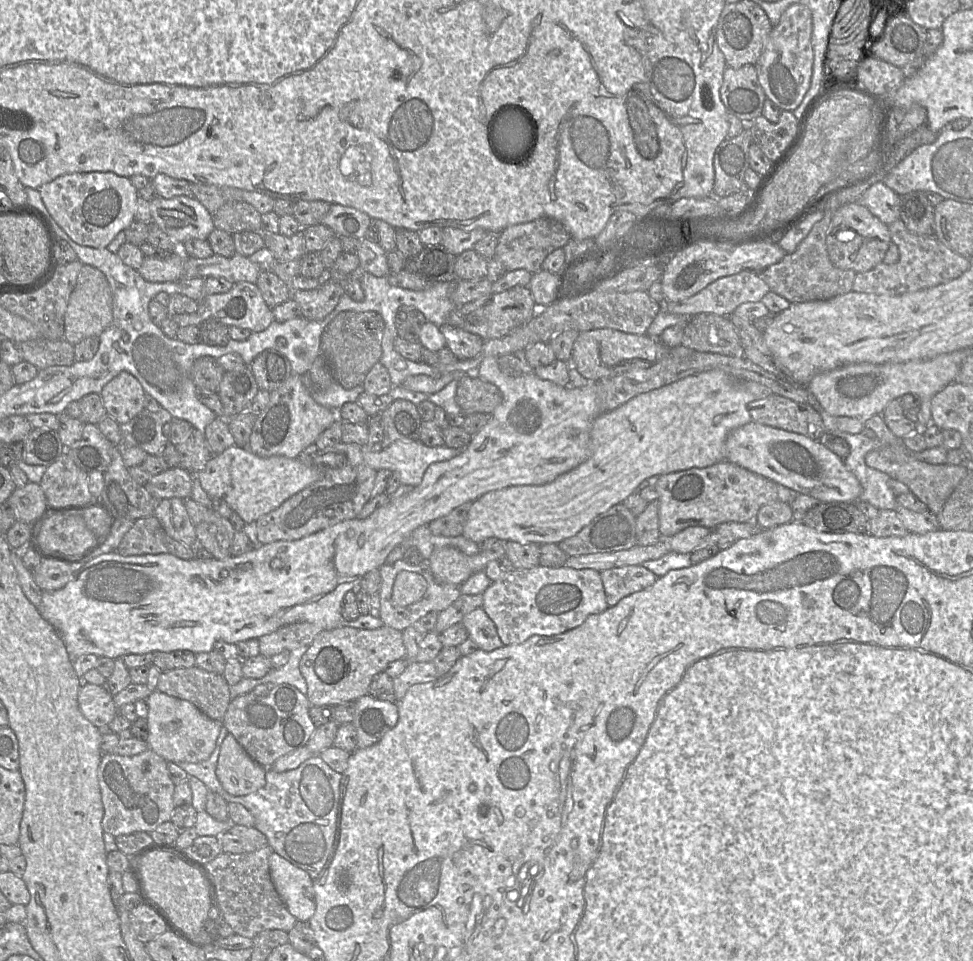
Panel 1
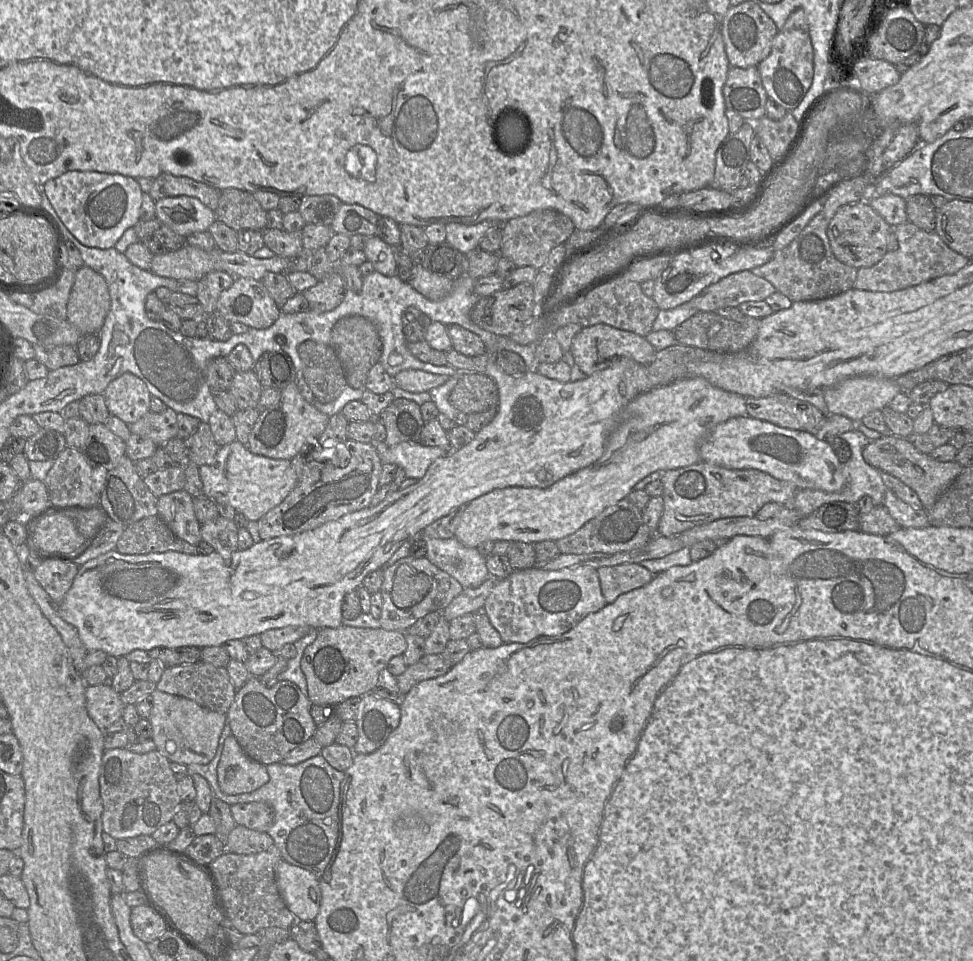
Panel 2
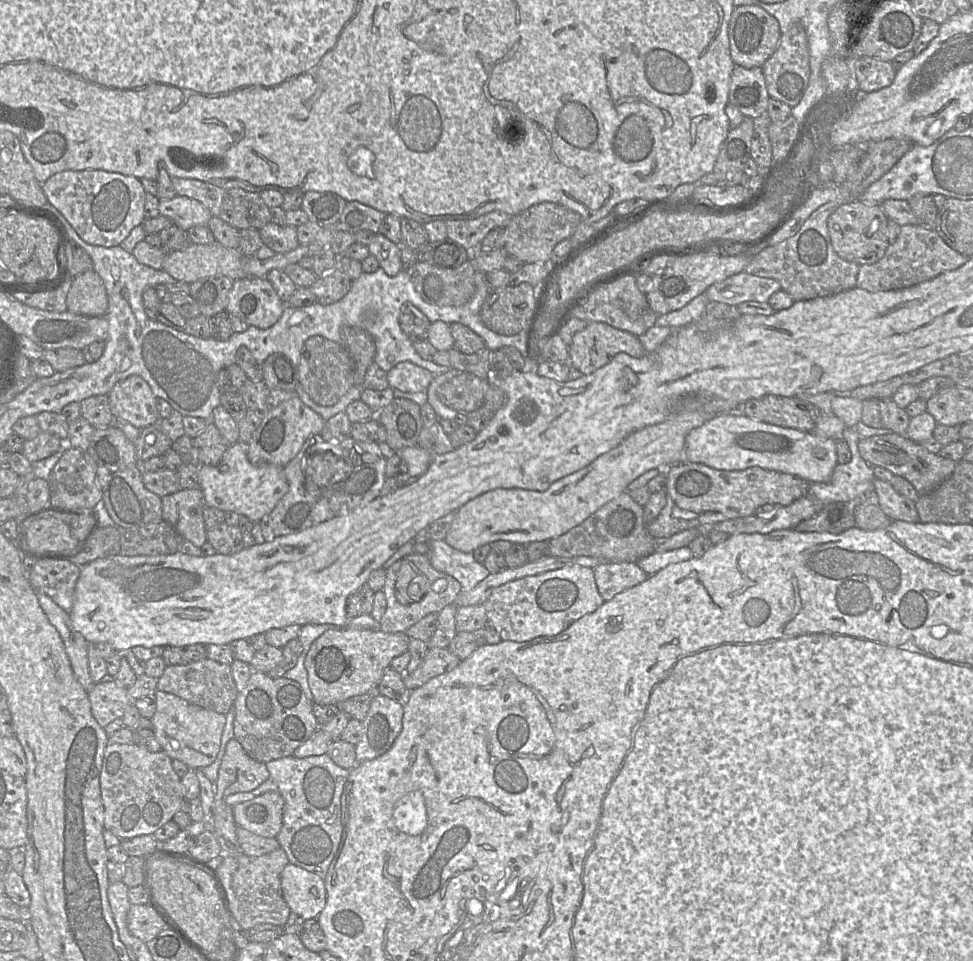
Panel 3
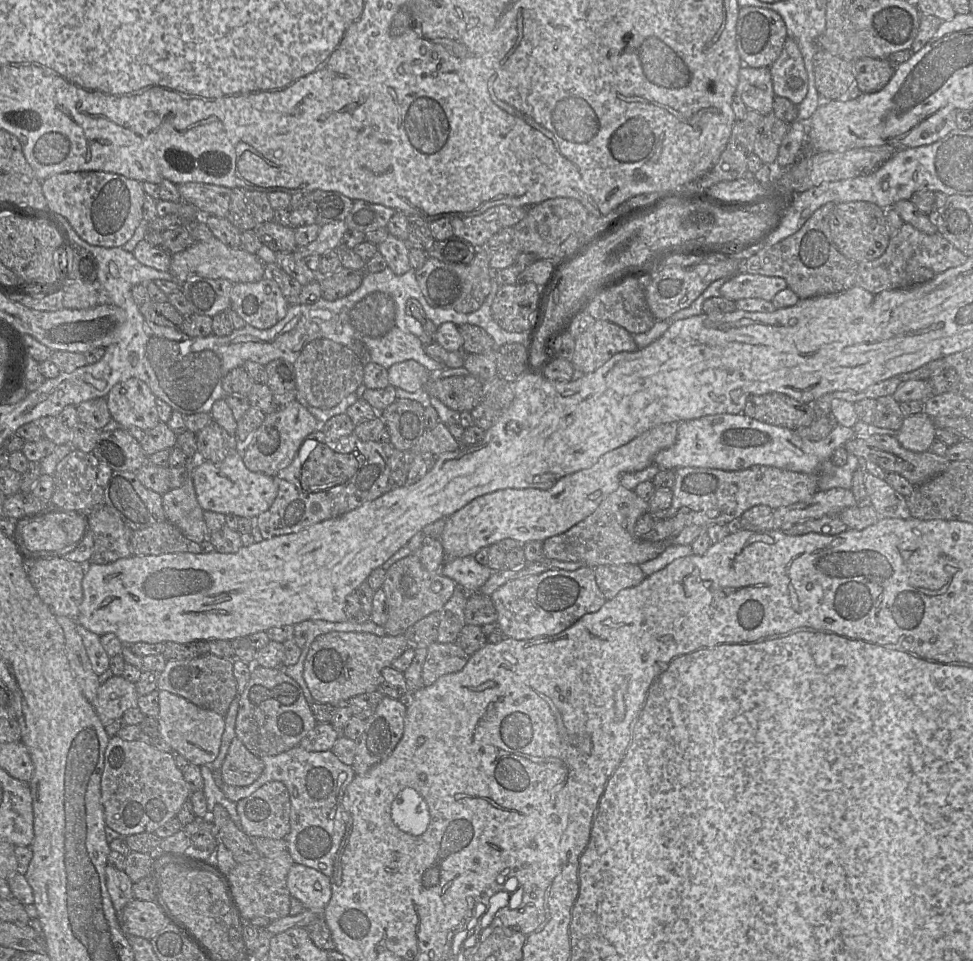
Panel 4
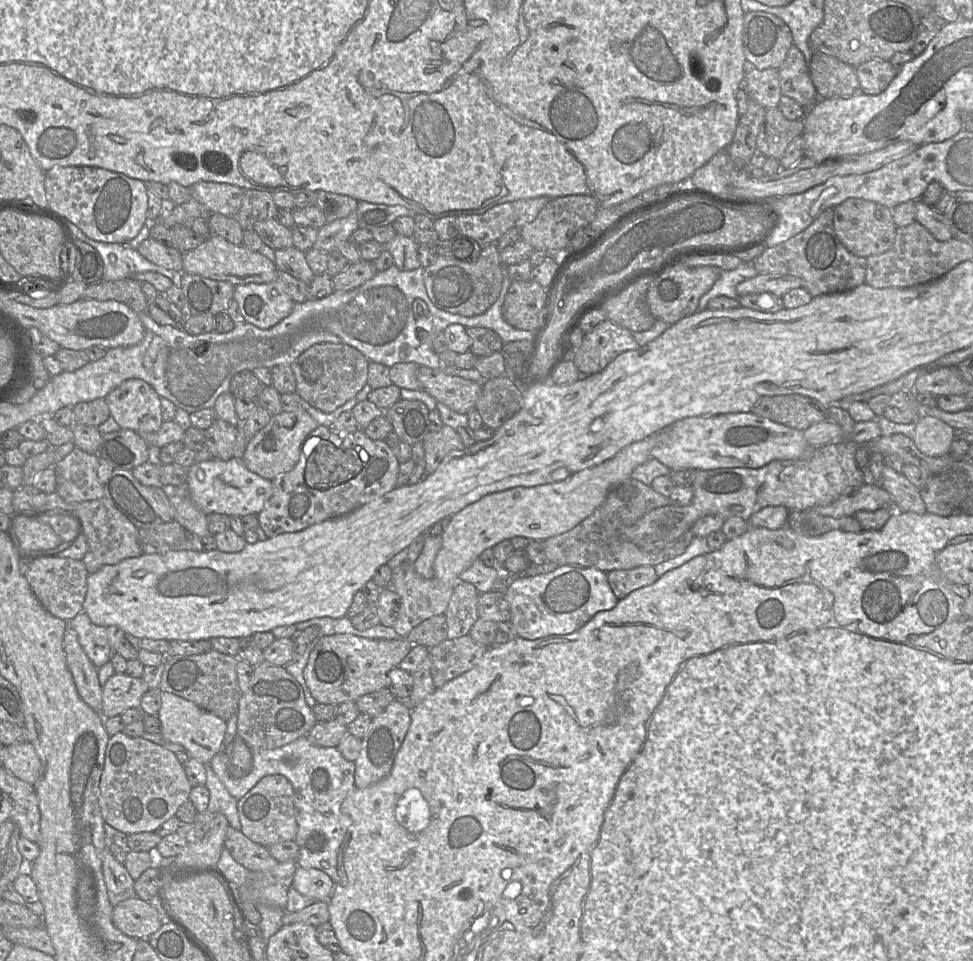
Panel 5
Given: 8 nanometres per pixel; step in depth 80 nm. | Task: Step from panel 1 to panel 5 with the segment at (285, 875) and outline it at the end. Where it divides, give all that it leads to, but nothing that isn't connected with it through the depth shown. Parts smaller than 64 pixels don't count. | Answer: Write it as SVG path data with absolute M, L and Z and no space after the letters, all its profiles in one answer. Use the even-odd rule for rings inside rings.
M297 866L292 886L302 895L316 901L327 900L332 893L333 880L323 871L316 868Z

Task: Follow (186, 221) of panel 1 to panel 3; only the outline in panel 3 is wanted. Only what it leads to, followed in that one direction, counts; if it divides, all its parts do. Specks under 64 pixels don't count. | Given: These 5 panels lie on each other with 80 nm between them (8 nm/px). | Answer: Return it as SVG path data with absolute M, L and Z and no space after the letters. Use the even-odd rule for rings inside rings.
M176 195L172 199L159 201L160 215L170 218L174 225L184 231L195 226L207 225L212 217L211 212L199 201Z

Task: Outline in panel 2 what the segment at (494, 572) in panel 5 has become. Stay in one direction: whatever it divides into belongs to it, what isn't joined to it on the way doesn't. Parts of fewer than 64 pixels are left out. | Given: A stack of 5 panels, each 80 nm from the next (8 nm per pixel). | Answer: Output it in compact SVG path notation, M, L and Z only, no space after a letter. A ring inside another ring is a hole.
M423 537L427 559L445 571L461 586L475 588L480 586L490 575L486 567L486 558L476 548L462 545L455 537L436 539Z

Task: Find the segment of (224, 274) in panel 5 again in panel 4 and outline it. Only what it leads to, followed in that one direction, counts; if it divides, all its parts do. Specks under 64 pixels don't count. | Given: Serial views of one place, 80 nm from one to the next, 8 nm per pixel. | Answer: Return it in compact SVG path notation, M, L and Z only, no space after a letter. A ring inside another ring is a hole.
M212 237L206 241L197 241L185 250L172 254L170 272L178 282L185 282L189 278L227 279L233 284L258 282L269 274L269 268L255 254L251 254L241 247L231 247L218 238Z

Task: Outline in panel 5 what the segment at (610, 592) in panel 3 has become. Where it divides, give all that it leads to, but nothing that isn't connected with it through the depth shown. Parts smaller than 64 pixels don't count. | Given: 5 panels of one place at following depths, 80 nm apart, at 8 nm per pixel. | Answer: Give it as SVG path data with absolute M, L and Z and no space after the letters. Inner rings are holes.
M648 565L612 570L607 573L608 583L618 600L636 589L651 585L657 579L654 567Z

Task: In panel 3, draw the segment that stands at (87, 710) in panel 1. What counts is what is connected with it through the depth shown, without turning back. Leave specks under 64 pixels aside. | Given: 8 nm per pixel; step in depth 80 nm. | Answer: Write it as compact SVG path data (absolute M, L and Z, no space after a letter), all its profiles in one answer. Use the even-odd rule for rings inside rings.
M105 679L94 684L88 692L88 698L91 703L93 717L104 729L114 720L123 717L127 707L133 703L128 695L127 688L119 685L115 679Z

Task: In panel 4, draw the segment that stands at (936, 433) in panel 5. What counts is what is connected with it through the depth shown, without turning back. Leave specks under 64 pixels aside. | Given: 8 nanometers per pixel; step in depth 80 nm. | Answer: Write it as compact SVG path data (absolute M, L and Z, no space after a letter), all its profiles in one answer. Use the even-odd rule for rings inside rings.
M918 413L904 419L896 437L908 450L927 452L936 439L936 431L933 419L925 413Z

